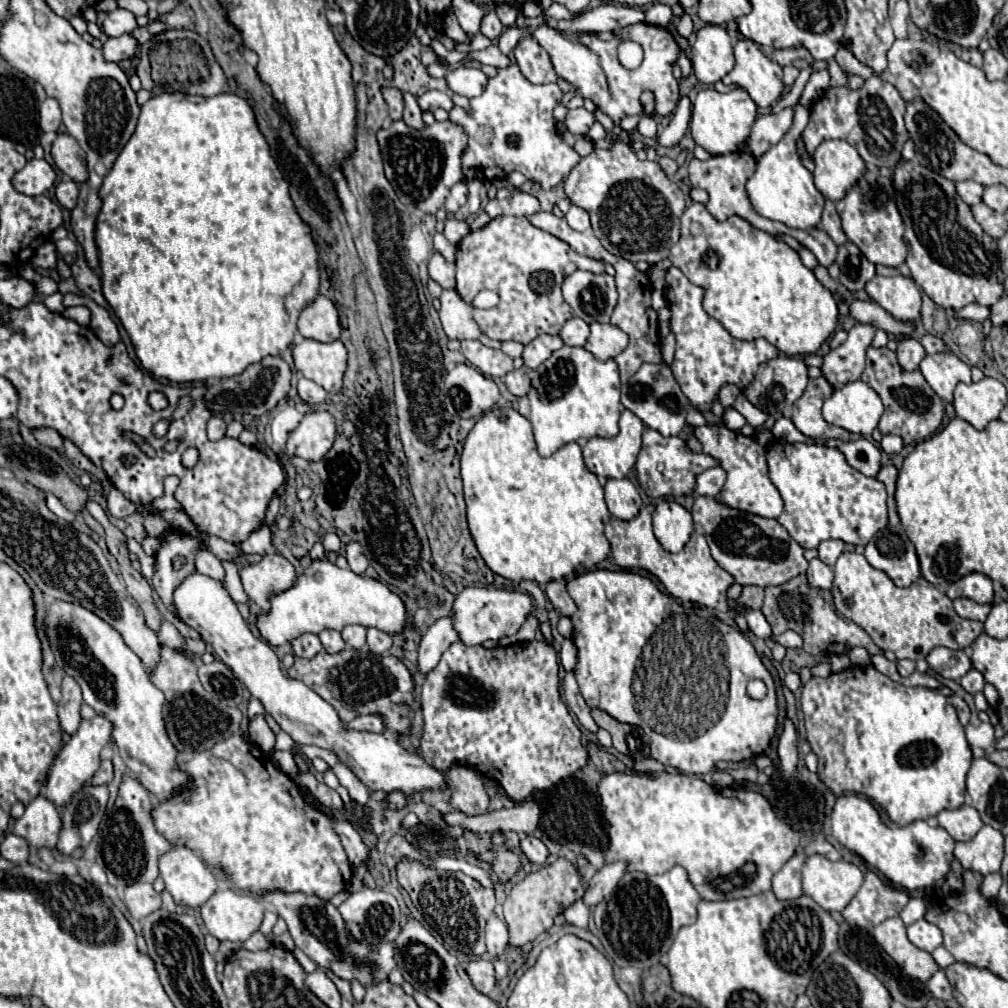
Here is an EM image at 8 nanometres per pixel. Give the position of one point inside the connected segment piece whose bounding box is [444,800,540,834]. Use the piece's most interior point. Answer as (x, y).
(524, 817)

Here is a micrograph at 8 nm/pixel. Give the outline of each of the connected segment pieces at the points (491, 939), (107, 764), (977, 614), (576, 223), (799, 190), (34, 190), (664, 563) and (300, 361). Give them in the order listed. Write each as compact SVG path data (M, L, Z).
M492 916L486 924L486 946L492 958L502 956L508 948L508 926L504 920Z
M102 760L100 768L96 770L96 774L92 776L92 784L108 784L112 780L112 762L110 760Z
M956 598L954 600L954 610L958 612L958 616L962 618L968 618L968 620L978 620L978 622L984 622L988 612L990 612L990 604L978 604L970 598Z
M572 206L568 212L566 212L566 222L570 224L570 228L574 228L574 230L578 230L578 232L586 232L586 230L590 230L590 216L588 216L588 212L584 212L582 208L578 208L578 206Z
M796 104L794 124L786 132L786 136L776 144L776 166L772 166L772 176L750 178L746 184L750 202L754 204L754 208L760 216L784 222L786 226L800 228L800 230L808 230L808 228L814 228L820 224L820 216L822 216L824 202L826 202L822 192L814 186L812 174L804 168L804 164L800 162L800 158L796 154L796 140L802 134L802 130L806 128L808 116L810 116L810 112L804 106Z
M30 160L16 176L14 186L26 196L40 196L56 182L56 172L46 160Z
M648 504L632 520L620 520L614 516L608 520L606 538L612 546L614 562L626 570L646 570L654 574L664 584L668 594L672 594L682 602L696 602L720 612L732 610L726 598L726 590L734 582L734 578L714 562L704 536L694 534L678 554L666 552L652 532L652 512L654 512L654 506Z
M296 333L291 349L294 364L304 378L314 380L330 394L338 394L342 390L348 350L340 340L324 344Z

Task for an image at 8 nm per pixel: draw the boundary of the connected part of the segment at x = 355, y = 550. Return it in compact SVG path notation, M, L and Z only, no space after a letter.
M352 540L346 546L346 558L348 558L350 570L356 574L364 574L364 570L368 568L368 558L364 556L364 550L360 548L360 544L356 544L356 540Z

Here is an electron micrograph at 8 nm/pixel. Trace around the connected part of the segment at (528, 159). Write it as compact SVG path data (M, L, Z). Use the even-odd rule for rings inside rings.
M516 64L498 70L494 78L488 80L488 86L480 98L470 100L470 110L452 108L450 120L458 122L468 134L468 152L462 158L464 180L470 182L476 174L482 174L488 180L504 178L512 170L522 172L526 178L536 180L544 190L560 184L570 170L580 162L580 156L574 148L566 146L558 134L556 120L552 116L554 106L562 100L562 90L558 84L536 86L528 82ZM482 126L492 128L492 142L482 146L478 142L478 132Z

